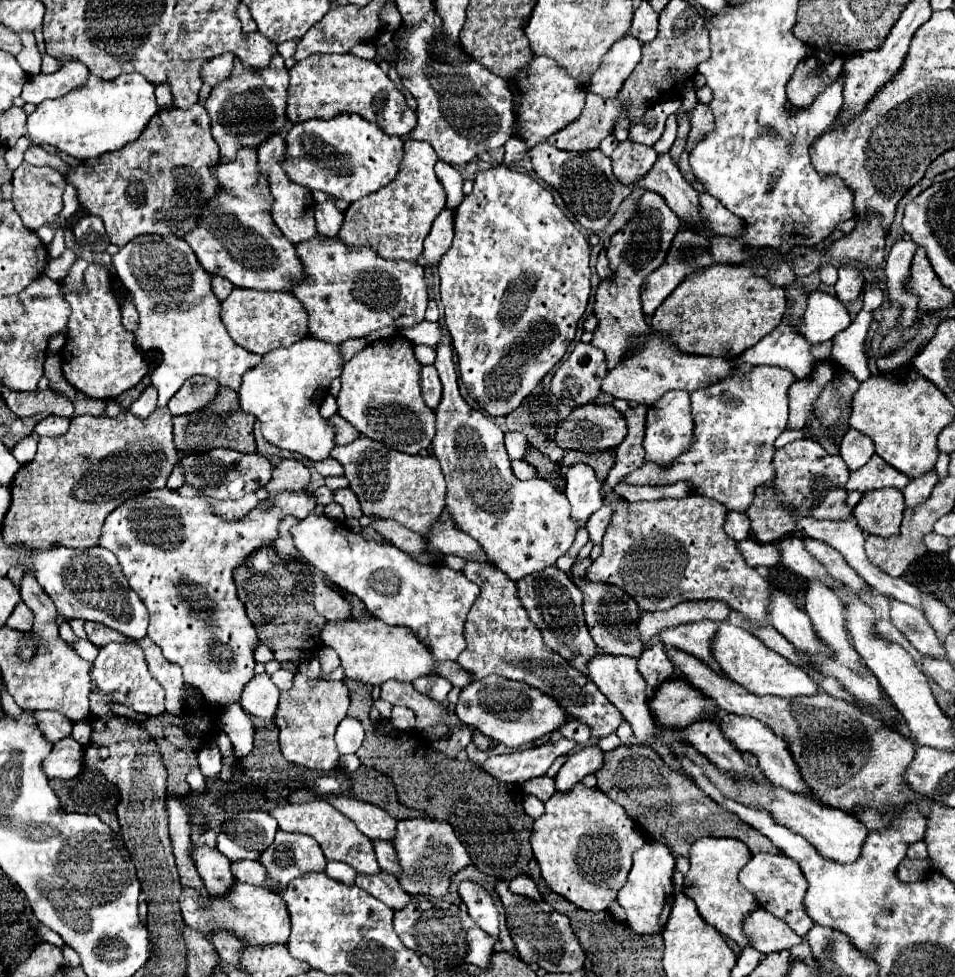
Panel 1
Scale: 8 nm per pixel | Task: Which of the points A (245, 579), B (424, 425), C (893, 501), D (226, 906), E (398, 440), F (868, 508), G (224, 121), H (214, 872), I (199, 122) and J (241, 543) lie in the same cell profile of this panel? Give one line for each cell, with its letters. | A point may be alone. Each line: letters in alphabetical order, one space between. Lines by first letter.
A
B E
C F
D
G
H
I
J

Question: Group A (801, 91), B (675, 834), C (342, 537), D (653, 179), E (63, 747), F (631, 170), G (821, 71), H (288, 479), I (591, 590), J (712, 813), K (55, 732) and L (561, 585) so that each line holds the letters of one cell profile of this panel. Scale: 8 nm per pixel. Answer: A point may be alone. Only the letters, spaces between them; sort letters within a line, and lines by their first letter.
A G
B J
C
D
E
F
H
I
K
L

